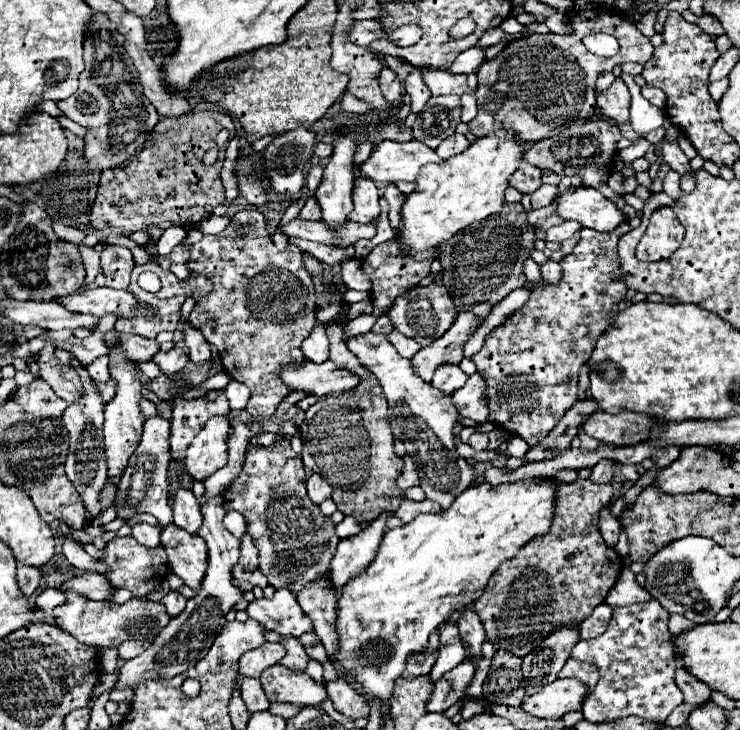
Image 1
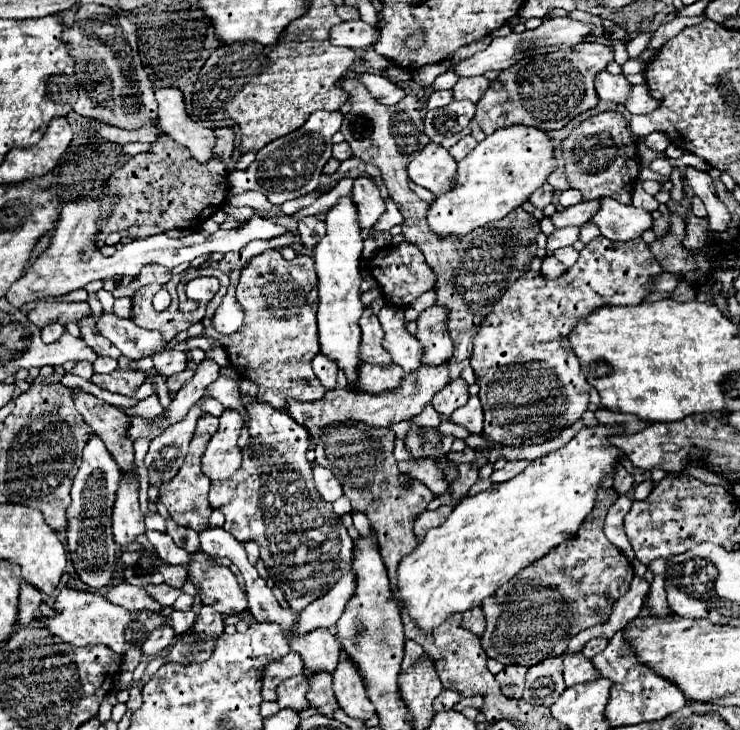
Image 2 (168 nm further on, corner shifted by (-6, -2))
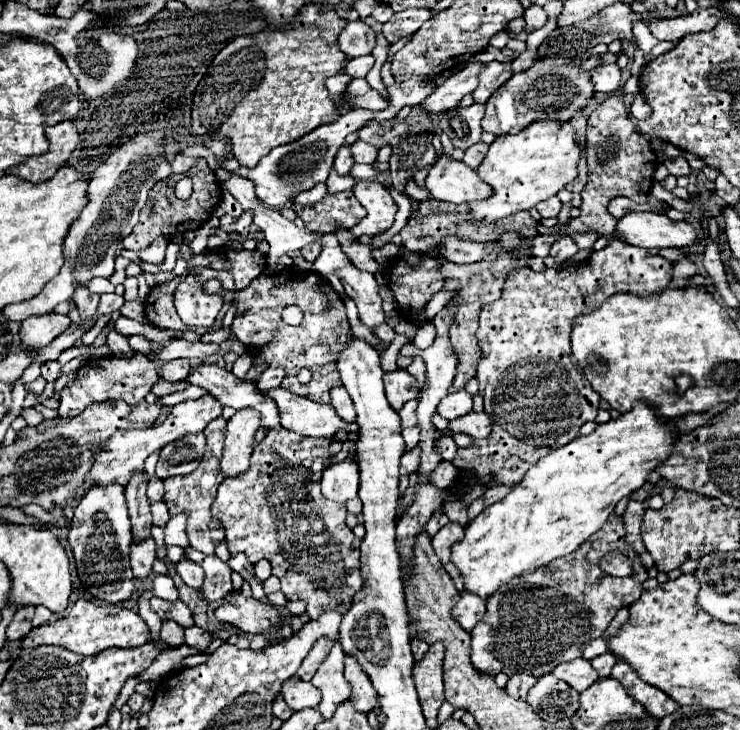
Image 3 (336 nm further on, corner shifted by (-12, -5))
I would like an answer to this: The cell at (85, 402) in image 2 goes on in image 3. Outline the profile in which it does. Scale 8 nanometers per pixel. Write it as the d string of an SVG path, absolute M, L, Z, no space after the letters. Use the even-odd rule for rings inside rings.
M134 473L126 489L126 503L128 503L130 521L132 521L132 539L136 543L148 539L152 529L152 515L150 515L150 505L146 497L146 487L148 487L146 473Z

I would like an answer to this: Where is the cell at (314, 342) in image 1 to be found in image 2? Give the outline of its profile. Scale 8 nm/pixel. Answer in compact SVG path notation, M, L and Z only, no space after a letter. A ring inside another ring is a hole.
M318 352L312 360L312 368L318 376L318 380L322 382L322 386L326 390L334 390L336 386L336 372L338 372L338 364L334 364L334 360L330 360L326 354Z

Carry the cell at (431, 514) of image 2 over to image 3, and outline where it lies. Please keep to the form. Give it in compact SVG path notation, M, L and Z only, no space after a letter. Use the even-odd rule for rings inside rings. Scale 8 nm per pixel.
M450 523L450 525L442 527L442 529L436 533L436 537L432 539L432 547L434 547L440 563L442 563L444 569L448 571L448 575L454 579L456 589L462 593L462 591L464 591L464 581L460 579L460 573L458 573L458 569L454 567L454 563L452 563L452 559L450 559L452 545L458 543L460 537L464 537L464 527L456 525L456 523Z

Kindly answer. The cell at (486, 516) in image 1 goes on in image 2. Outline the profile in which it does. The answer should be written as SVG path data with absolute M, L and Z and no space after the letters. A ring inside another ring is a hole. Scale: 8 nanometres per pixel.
M618 426L584 428L566 446L542 458L536 458L516 478L502 484L492 484L484 492L462 498L442 526L430 528L424 540L420 540L410 554L402 556L396 572L398 582L396 590L392 590L392 598L398 602L398 606L404 604L404 612L410 614L412 622L420 628L420 632L428 634L434 626L440 626L454 614L462 614L474 606L480 606L484 598L492 596L498 590L498 586L514 578L518 570L542 558L548 550L576 534L582 520L590 514L594 506L596 490L600 488L600 478L614 472L618 456L622 454L606 440L610 434L622 434L622 430Z

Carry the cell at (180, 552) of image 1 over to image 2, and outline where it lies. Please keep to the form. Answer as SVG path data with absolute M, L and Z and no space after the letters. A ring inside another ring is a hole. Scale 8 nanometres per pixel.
M202 550L192 552L186 568L204 604L214 606L220 614L238 614L248 608L244 588L238 586L232 570L216 564L210 554Z

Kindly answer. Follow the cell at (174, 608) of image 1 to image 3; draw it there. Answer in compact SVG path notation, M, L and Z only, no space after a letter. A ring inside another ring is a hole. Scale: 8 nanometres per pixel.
M188 627L186 629L186 645L190 645L190 647L198 649L200 653L204 653L210 643L212 643L212 633L208 633L200 627Z

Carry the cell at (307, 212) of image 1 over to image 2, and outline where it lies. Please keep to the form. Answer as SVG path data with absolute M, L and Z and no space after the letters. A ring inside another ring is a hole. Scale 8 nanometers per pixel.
M306 216L298 222L298 234L302 244L312 248L322 240L322 234L326 234L326 224L316 216Z

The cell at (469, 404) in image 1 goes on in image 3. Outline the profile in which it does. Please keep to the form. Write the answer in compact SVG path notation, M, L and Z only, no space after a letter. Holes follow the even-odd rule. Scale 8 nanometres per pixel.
M468 413L464 417L458 417L456 421L450 421L448 425L450 433L466 433L474 439L484 439L492 431L492 421L486 413Z

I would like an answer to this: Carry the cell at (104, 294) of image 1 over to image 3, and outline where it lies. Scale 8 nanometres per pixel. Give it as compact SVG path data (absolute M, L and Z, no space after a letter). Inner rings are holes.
M48 313L44 317L28 317L20 323L20 343L26 351L40 351L48 343L52 343L60 333L70 325L68 315Z

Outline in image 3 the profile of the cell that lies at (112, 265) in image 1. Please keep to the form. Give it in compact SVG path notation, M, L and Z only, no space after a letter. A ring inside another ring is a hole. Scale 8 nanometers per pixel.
M92 279L88 283L88 289L92 293L98 293L98 295L102 295L102 293L114 293L114 285L108 279Z

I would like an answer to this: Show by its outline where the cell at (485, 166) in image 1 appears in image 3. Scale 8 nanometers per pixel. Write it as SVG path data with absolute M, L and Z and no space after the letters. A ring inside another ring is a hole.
M534 121L518 135L496 137L496 141L490 145L486 159L478 167L478 175L488 185L492 185L494 195L484 201L470 203L474 219L494 223L518 211L528 211L536 203L556 195L578 175L580 153L582 149L576 137L576 129L570 125L570 121Z

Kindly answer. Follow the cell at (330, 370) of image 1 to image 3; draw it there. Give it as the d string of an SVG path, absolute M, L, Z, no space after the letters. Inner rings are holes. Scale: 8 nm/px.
M404 369L384 373L384 389L394 411L400 411L404 403L408 403L410 399L416 399L416 395L420 393L416 379Z

